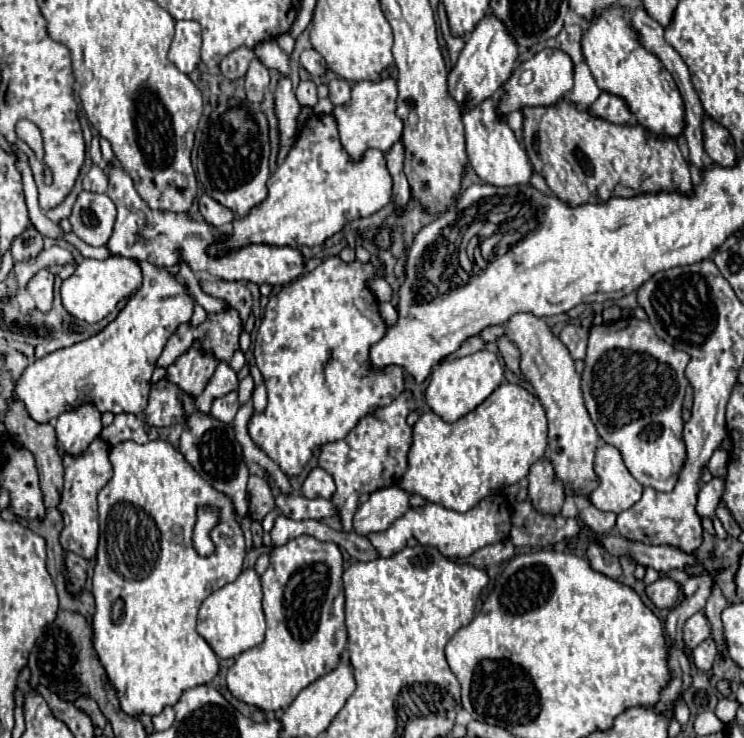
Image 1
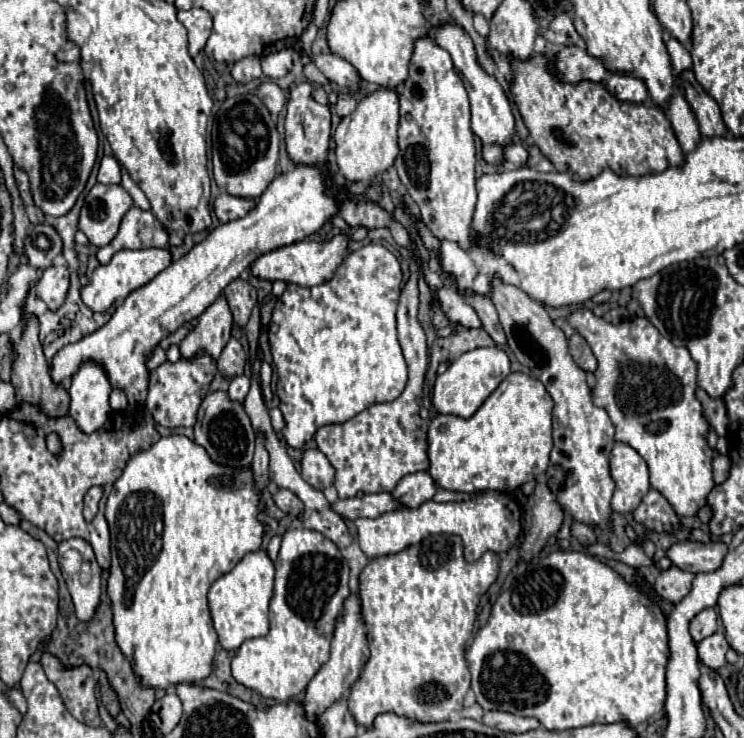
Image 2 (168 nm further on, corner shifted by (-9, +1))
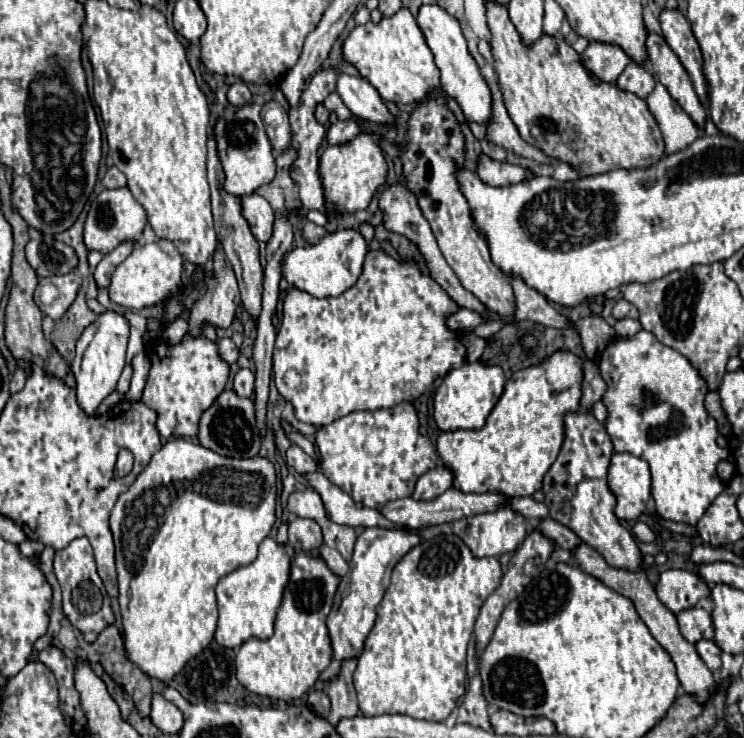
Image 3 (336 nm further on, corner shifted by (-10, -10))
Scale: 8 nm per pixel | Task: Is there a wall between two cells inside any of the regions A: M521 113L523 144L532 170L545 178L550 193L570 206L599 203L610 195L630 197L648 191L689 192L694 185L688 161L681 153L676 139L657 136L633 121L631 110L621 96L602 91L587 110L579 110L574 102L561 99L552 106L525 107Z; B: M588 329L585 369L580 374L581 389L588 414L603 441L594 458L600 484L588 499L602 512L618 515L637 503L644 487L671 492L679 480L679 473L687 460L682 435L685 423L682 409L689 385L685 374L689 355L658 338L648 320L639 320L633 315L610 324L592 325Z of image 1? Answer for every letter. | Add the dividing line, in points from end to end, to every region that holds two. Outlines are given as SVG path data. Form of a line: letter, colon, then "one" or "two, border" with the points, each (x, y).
A: two, border (589, 109), (600, 117), (614, 123), (623, 124), (633, 121)
B: two, border (603, 442), (610, 443), (620, 453), (628, 471), (644, 486)

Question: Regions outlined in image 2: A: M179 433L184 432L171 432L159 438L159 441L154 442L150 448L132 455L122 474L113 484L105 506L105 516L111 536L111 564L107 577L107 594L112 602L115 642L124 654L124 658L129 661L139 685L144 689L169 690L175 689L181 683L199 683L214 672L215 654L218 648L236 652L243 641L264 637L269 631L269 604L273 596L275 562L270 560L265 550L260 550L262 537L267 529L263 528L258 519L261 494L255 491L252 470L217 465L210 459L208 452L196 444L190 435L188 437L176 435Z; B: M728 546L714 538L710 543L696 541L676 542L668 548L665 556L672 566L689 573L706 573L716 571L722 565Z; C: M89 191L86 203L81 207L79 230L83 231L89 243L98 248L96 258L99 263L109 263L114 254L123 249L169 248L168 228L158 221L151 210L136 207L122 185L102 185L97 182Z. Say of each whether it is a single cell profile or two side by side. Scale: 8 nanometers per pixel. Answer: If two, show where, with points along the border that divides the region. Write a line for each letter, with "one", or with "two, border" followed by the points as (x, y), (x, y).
A: two, border (259, 550), (248, 552), (207, 591), (211, 624), (220, 647)
B: one
C: two, border (132, 203), (121, 219), (117, 232), (111, 241), (98, 248)

